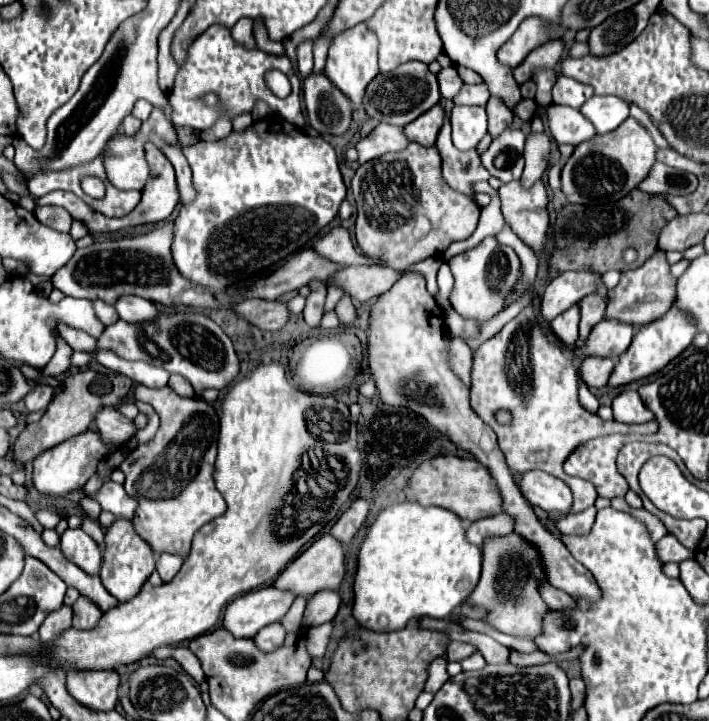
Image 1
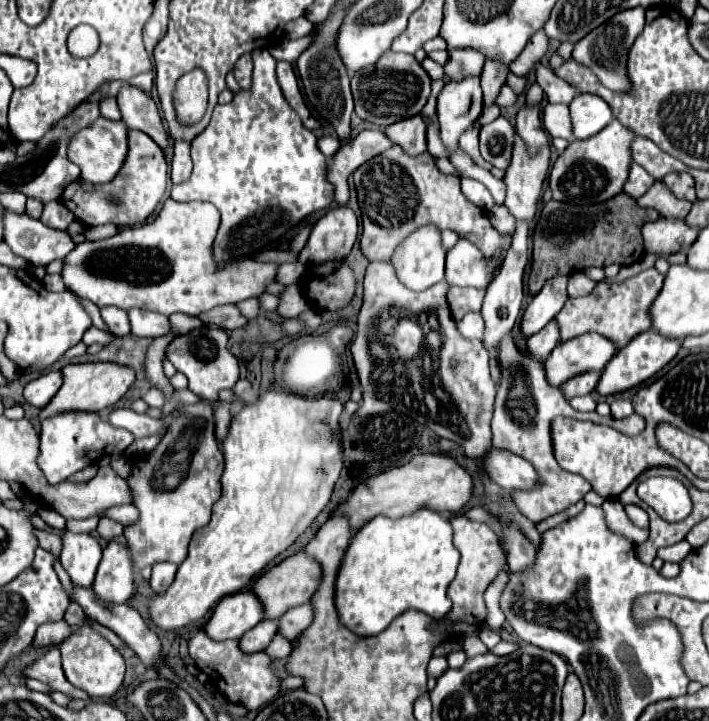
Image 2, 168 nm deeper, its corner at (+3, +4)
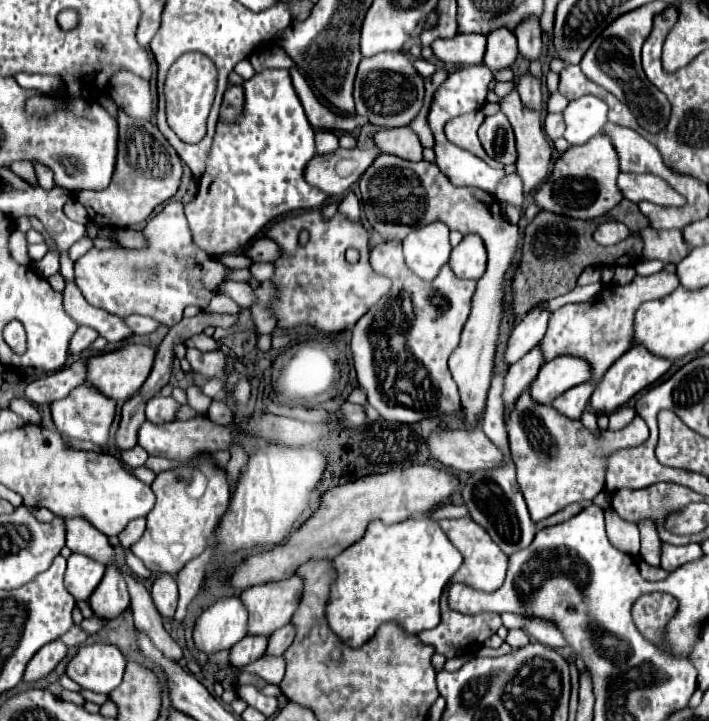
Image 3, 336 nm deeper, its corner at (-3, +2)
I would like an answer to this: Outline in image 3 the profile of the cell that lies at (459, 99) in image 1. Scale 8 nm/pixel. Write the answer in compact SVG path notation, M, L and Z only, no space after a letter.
M456 34L452 40L436 40L432 50L438 60L454 66L482 64L486 52L486 38L482 34Z

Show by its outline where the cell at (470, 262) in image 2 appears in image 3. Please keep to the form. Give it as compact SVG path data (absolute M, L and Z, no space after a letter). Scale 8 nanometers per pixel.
M474 234L462 238L462 242L452 248L450 254L450 268L458 278L464 280L478 280L486 270L486 250L482 240Z

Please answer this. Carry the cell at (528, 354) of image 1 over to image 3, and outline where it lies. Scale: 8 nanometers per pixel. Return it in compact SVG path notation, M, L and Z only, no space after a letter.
M524 390L522 396L516 400L516 404L510 406L506 430L508 430L508 444L510 444L512 460L514 460L516 472L518 472L520 492L528 504L528 512L534 522L540 522L540 520L560 512L568 504L592 500L604 488L604 466L606 466L604 456L610 454L612 450L618 450L618 448L640 446L648 438L648 426L640 416L636 416L636 420L630 422L628 426L624 426L622 430L608 428L608 430L592 432L580 420L570 420L568 416L560 414L554 406L534 402L530 396L530 390Z

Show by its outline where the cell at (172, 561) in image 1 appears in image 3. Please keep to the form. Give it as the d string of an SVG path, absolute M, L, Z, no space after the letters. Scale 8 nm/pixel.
M158 574L152 584L152 600L162 616L172 618L178 602L178 586L174 574Z

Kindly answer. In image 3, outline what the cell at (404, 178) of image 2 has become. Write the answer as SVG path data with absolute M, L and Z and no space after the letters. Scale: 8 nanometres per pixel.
M380 154L362 174L360 192L362 208L368 222L386 242L400 242L414 228L430 222L444 222L450 230L458 230L462 234L478 234L482 238L488 252L486 274L476 284L476 292L472 296L472 310L464 324L460 344L448 360L450 374L460 390L462 406L466 406L466 414L474 418L474 414L480 414L484 410L490 378L494 372L498 328L504 316L504 282L506 272L516 256L520 238L518 226L504 220L500 202L492 194L480 188L458 188L450 184L450 180L438 170L438 166L426 160L410 162L394 154Z

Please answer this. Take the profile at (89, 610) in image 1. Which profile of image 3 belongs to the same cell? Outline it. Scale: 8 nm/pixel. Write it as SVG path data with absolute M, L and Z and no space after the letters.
M90 644L78 648L66 666L66 674L86 690L110 694L122 682L124 668L126 660L116 646Z

